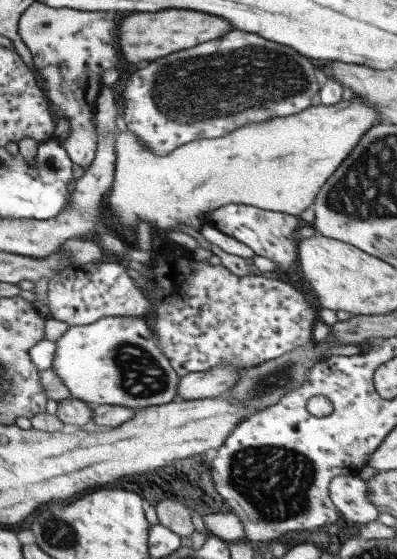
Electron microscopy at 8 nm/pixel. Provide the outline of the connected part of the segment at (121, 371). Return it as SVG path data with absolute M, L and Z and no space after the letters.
M108 316L93 324L70 326L57 339L51 367L63 379L71 397L91 406L119 405L141 409L174 400L180 376L158 347L146 316Z

